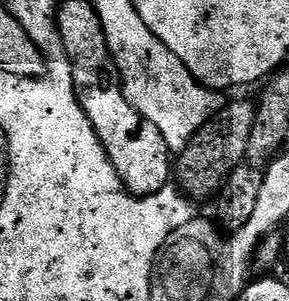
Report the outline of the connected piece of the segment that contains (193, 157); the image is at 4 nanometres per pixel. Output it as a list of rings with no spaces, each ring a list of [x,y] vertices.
[[[233,100],[222,103],[218,112],[214,112],[211,119],[204,124],[187,142],[182,152],[175,156],[175,184],[193,202],[208,201],[217,195],[221,183],[231,174],[231,170],[238,167],[245,160],[247,142],[250,138],[251,126],[254,122],[254,105],[245,100]]]

